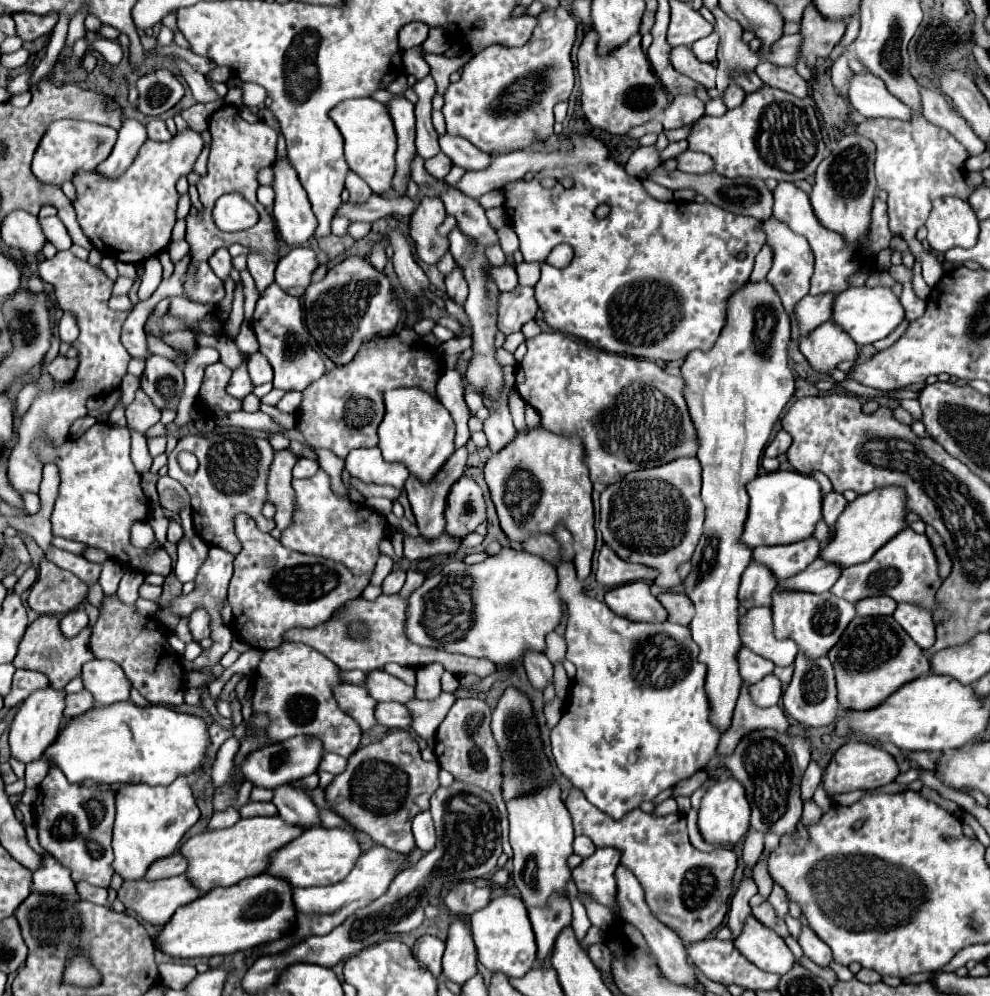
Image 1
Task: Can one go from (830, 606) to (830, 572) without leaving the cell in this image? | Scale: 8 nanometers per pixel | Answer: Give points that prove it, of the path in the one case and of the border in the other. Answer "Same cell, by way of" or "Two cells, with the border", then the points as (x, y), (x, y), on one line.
Two cells, with the border (777, 588), (817, 594), (830, 592)

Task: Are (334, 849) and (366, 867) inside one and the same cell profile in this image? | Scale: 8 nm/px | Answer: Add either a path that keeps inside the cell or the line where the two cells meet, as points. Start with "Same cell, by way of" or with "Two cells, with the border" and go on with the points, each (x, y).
Two cells, with the border (293, 888), (326, 886), (343, 881), (343, 878), (346, 878), (347, 874), (350, 874), (350, 871), (354, 869), (363, 852)

